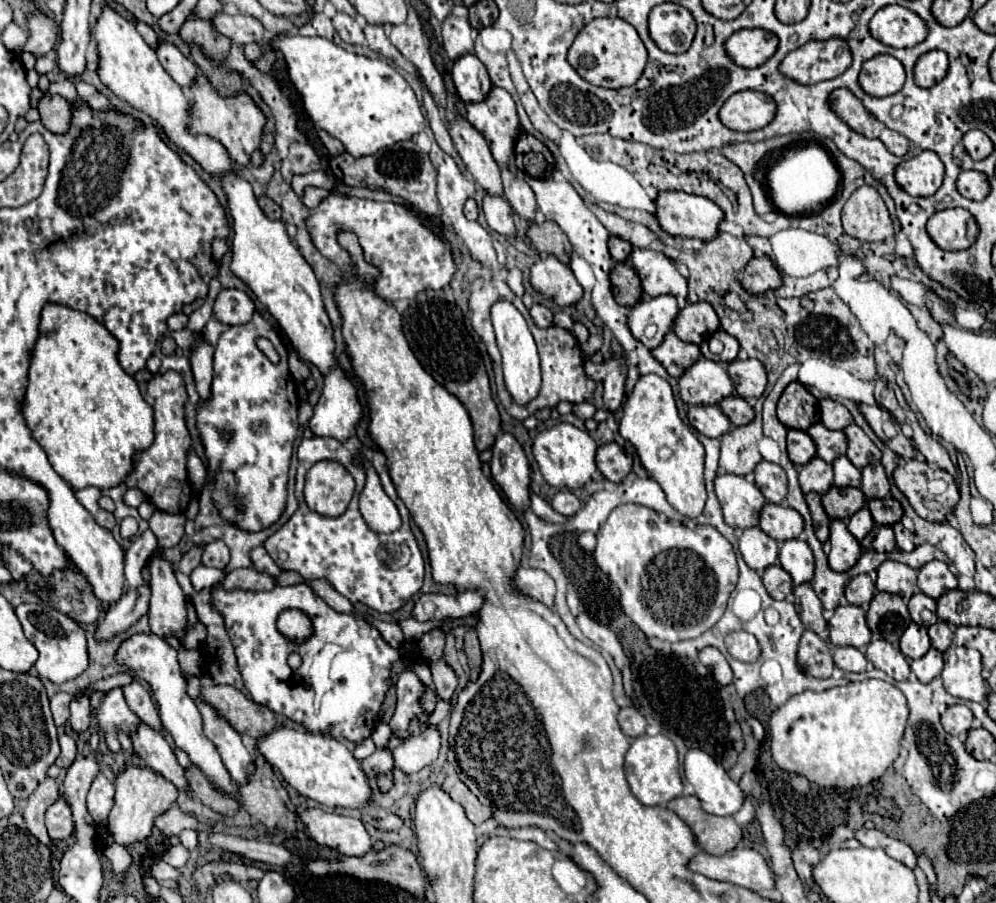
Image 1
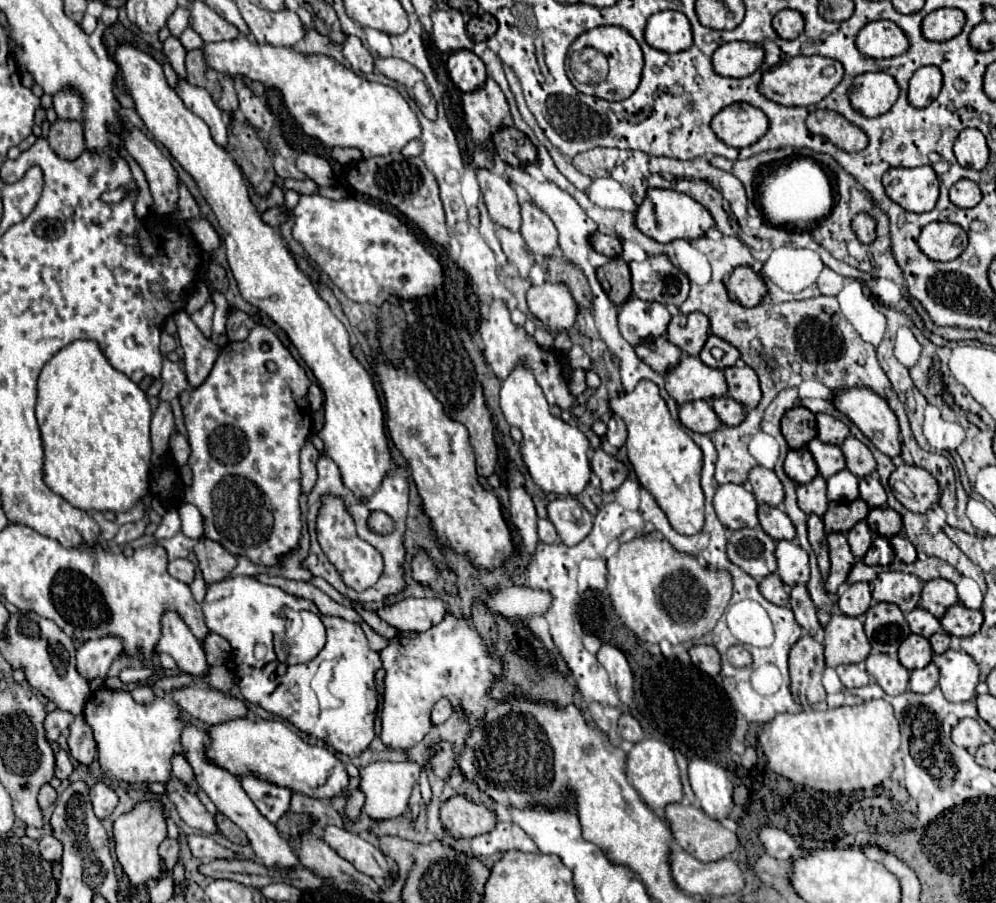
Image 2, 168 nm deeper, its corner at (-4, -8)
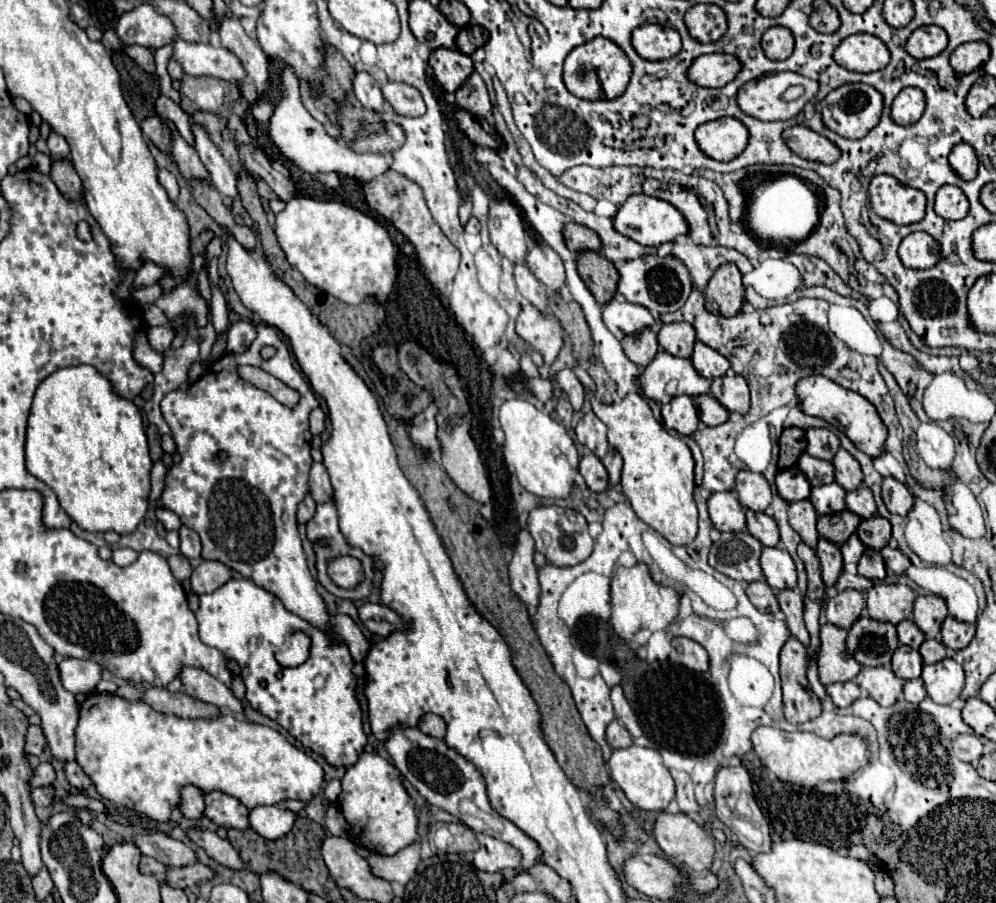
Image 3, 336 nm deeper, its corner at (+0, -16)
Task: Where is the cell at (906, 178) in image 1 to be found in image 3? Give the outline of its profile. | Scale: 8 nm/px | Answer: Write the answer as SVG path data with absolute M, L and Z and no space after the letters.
M889 174L875 176L869 184L873 210L895 224L913 224L923 220L927 196L911 186L903 186Z

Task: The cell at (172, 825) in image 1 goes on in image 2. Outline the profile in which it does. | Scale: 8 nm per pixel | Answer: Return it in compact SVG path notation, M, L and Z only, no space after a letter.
M165 838L165 840L161 842L161 846L159 846L159 856L163 858L165 866L167 866L169 870L173 870L175 862L177 862L177 856L179 856L179 842L173 840L173 838Z

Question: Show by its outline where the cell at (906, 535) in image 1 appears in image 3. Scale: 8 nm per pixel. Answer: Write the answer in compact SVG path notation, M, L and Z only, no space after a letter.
M885 546L885 548L881 550L881 556L883 556L883 560L885 560L885 566L887 566L889 570L893 570L895 574L905 574L905 570L911 566L909 558L903 556L899 548Z

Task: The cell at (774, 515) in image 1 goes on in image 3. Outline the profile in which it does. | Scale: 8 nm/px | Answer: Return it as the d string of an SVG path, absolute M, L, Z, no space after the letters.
M747 510L747 528L763 546L777 546L779 544L779 528L775 520L763 512Z

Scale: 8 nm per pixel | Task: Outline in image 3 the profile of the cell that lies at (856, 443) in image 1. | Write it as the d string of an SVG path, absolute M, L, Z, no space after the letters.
M839 448L839 452L833 458L833 466L835 466L835 482L841 484L845 490L855 490L861 486L863 482L861 466L845 448Z

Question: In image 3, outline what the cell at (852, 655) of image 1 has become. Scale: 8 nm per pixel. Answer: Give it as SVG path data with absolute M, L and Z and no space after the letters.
M849 680L849 682L835 682L827 686L827 694L833 698L833 704L839 708L849 706L851 702L855 702L861 696L861 688Z

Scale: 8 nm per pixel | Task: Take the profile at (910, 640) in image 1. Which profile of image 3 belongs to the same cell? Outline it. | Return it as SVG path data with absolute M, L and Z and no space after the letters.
M899 646L895 650L895 654L893 654L893 672L897 674L897 678L901 678L901 680L919 678L921 668L923 668L923 658L917 650L907 648L907 646Z

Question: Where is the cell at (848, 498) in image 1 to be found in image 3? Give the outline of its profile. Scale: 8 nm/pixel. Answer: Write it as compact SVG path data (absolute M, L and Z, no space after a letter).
M843 510L839 514L819 516L817 530L823 538L827 538L835 544L843 544L857 530L859 522L861 522L859 516L855 516L851 510Z

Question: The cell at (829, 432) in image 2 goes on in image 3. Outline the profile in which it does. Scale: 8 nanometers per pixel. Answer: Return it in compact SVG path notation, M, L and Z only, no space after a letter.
M809 428L807 430L807 452L815 458L833 460L835 452L841 448L837 436L827 428Z

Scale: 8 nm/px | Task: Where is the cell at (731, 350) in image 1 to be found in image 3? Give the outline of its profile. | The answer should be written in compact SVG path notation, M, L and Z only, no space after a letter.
M697 342L695 344L695 352L693 352L693 366L695 370L713 380L713 378L719 378L719 376L725 376L725 372L729 370L729 360L725 356L721 356L717 350L709 348L707 344L703 342Z

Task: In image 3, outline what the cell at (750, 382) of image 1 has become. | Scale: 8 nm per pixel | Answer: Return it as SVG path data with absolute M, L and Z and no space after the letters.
M721 376L711 382L711 394L729 410L737 414L747 414L751 408L749 386L743 376Z

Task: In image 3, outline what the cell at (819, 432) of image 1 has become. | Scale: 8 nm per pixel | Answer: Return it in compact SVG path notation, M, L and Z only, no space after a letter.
M803 452L803 456L799 458L797 464L813 486L823 486L823 484L835 482L835 468L827 460L821 460L821 458L815 458L815 456Z

